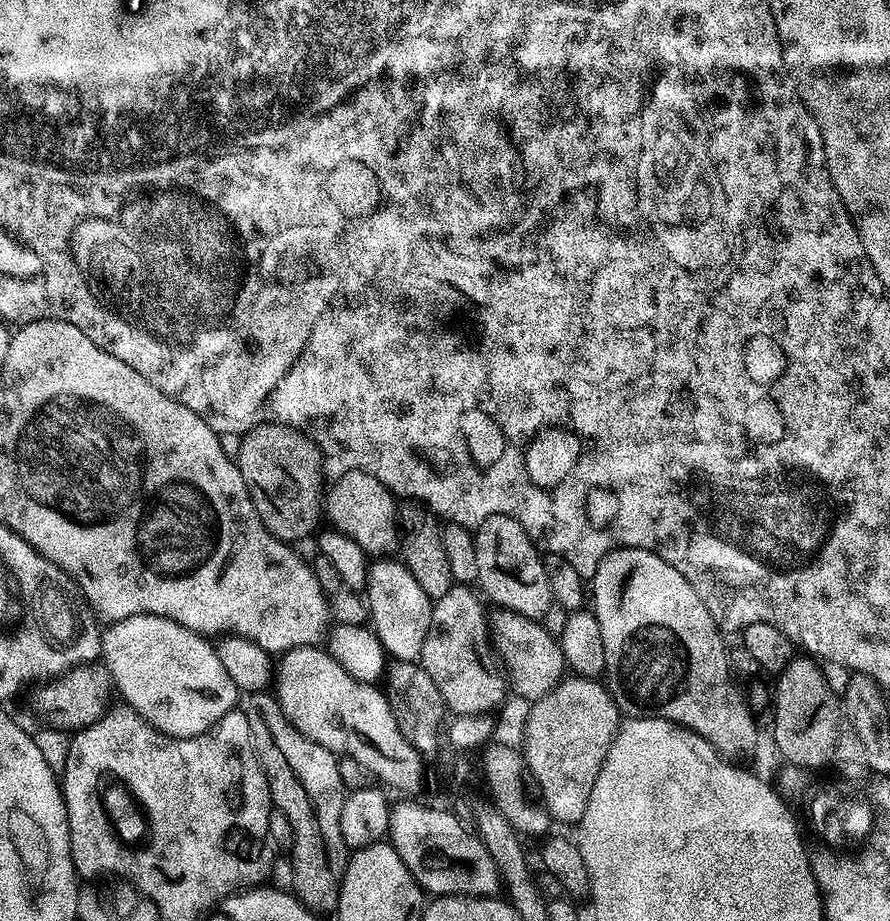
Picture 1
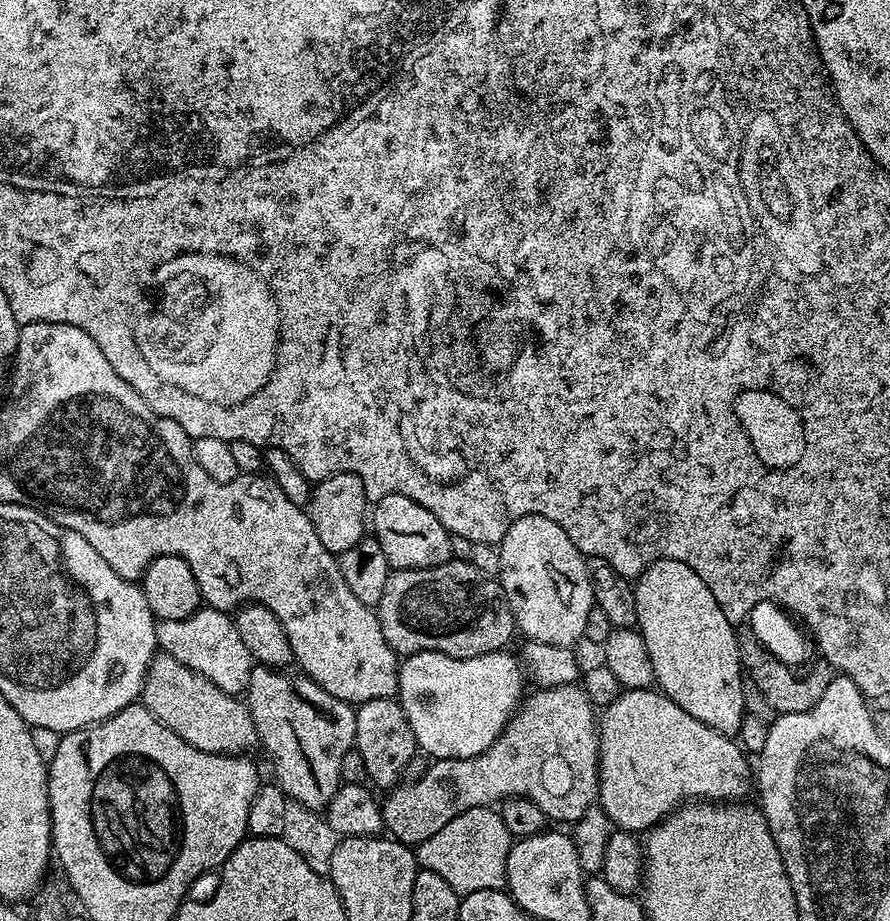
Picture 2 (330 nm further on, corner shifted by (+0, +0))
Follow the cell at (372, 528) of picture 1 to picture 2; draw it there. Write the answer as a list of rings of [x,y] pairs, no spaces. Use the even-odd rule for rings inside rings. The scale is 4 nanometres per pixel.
[[[386,494],[380,500],[375,501],[370,512],[370,528],[374,531],[374,538],[382,546],[382,554],[386,554],[389,565],[393,569],[402,568],[433,568],[436,564],[447,564],[453,559],[450,550],[452,536],[426,510],[426,506],[418,506],[410,498],[402,494]]]

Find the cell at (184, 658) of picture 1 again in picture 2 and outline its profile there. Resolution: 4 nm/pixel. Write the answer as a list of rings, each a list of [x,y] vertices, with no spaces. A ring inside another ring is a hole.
[[[200,607],[190,618],[156,621],[156,643],[159,651],[174,654],[182,666],[202,674],[218,690],[233,694],[244,694],[248,691],[250,674],[254,667],[252,652],[246,650],[236,629],[236,621],[229,613],[219,612],[216,608]]]

